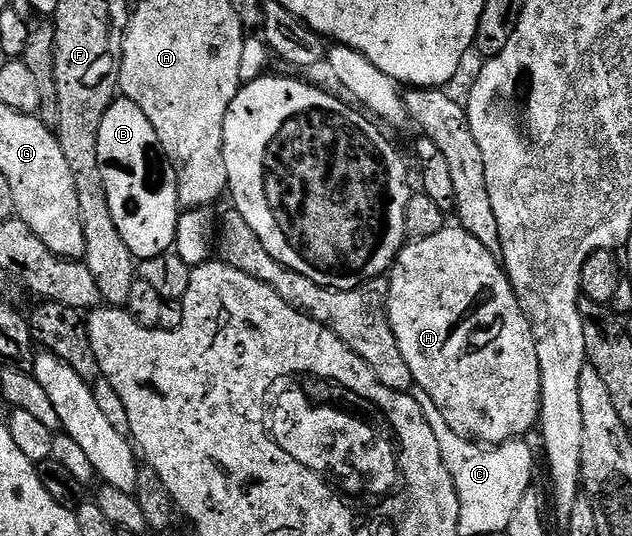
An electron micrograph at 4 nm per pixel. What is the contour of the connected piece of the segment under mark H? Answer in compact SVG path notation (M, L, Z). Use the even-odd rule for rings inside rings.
M447 224L443 230L436 232L436 236L407 241L399 250L393 266L390 267L388 277L390 287L386 297L386 311L392 324L392 332L400 344L400 352L404 355L404 364L408 364L408 372L412 372L415 387L428 392L432 404L436 404L440 416L444 416L448 428L456 432L456 436L479 444L497 444L525 439L527 437L525 434L537 427L538 413L542 407L540 356L536 356L536 340L532 336L530 321L526 319L526 313L522 310L522 305L518 303L510 277L506 275L500 259L492 256L492 252L488 252L488 248L484 248L484 244L476 240L476 236L472 236L461 226Z

